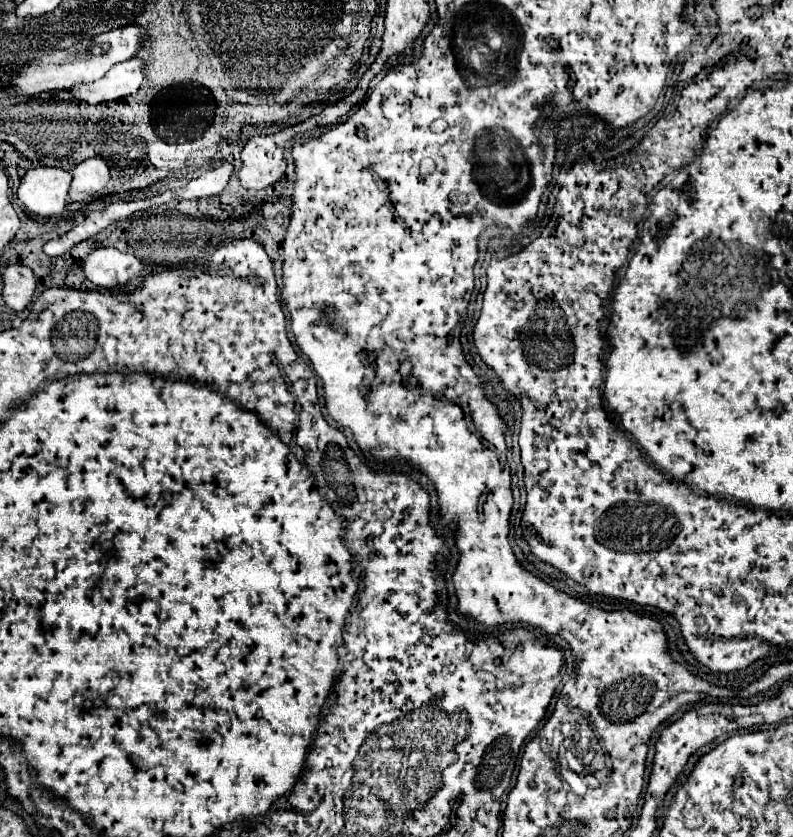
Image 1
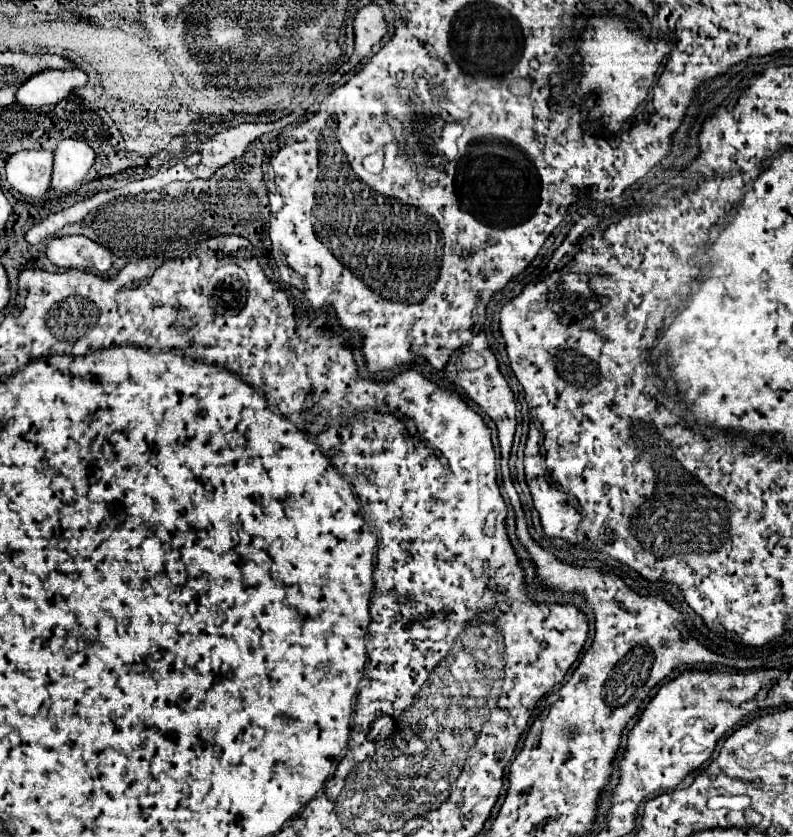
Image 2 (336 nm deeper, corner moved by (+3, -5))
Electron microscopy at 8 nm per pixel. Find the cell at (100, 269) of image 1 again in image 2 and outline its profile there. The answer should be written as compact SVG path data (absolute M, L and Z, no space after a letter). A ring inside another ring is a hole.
M60 236L52 238L46 254L52 264L60 268L78 268L96 274L104 274L112 268L112 254L104 246L92 242L86 236Z

